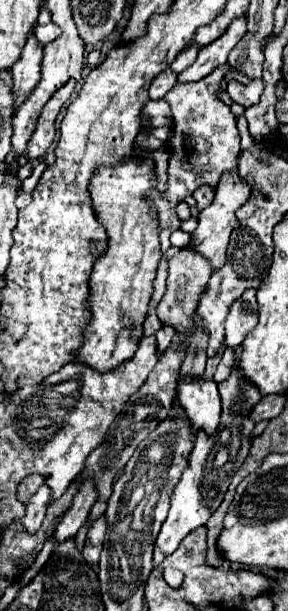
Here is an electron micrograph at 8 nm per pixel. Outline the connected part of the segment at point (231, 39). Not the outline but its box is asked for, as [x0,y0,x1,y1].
[179,19,247,83]

